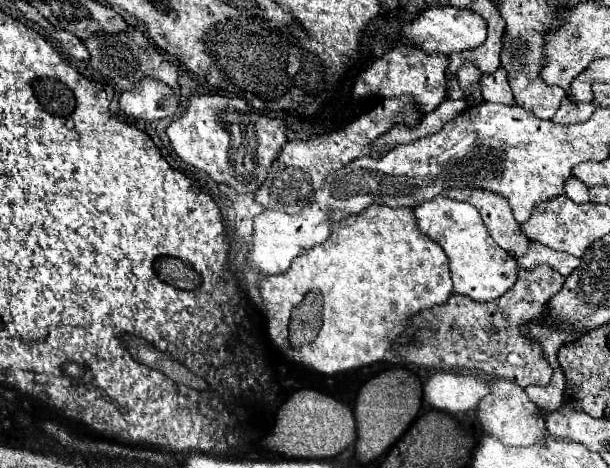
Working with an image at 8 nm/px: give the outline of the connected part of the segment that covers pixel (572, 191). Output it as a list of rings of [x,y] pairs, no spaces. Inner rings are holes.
[[[570,177],[570,179],[566,181],[564,191],[566,191],[566,195],[568,195],[572,201],[576,201],[576,203],[588,203],[588,187],[586,187],[582,181],[578,181],[576,177]]]

